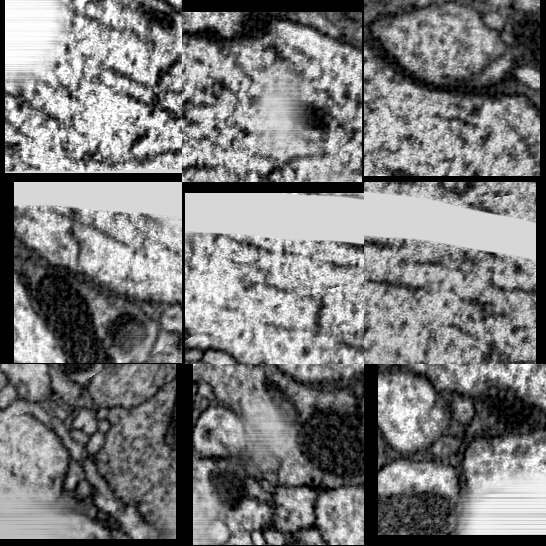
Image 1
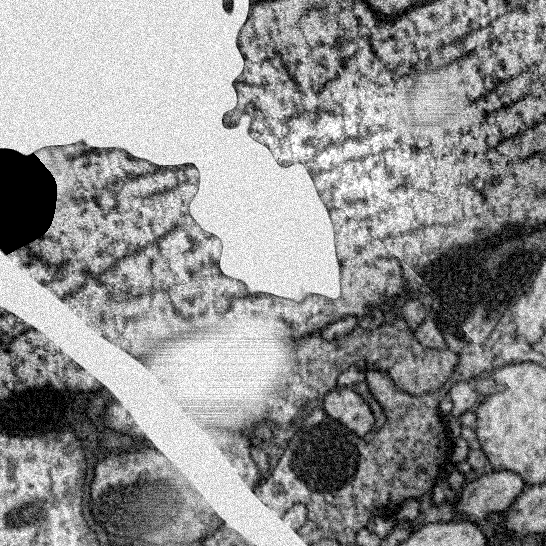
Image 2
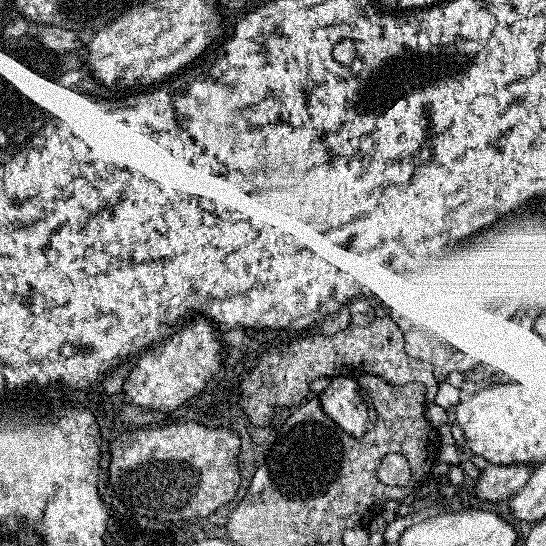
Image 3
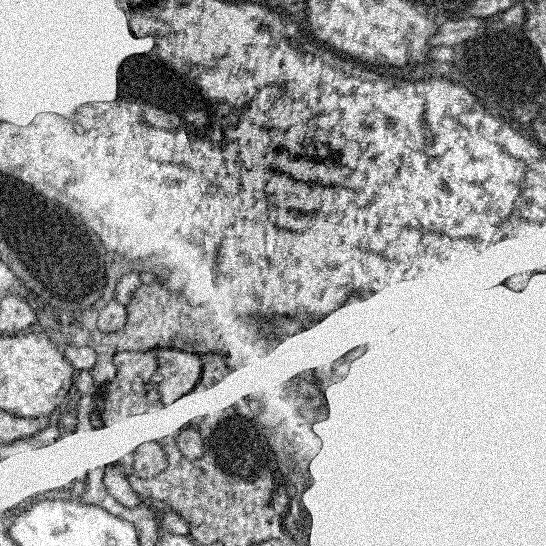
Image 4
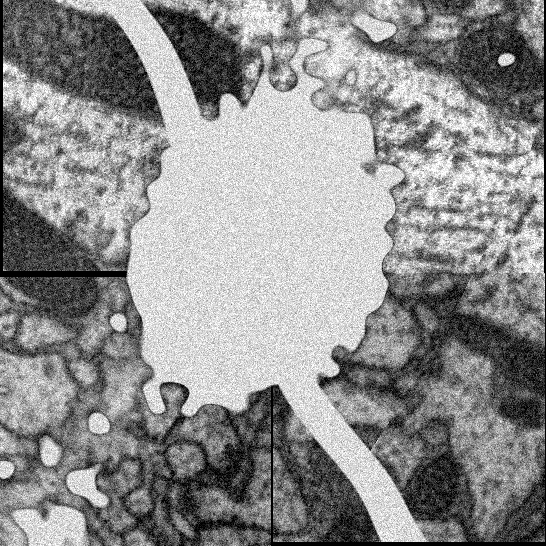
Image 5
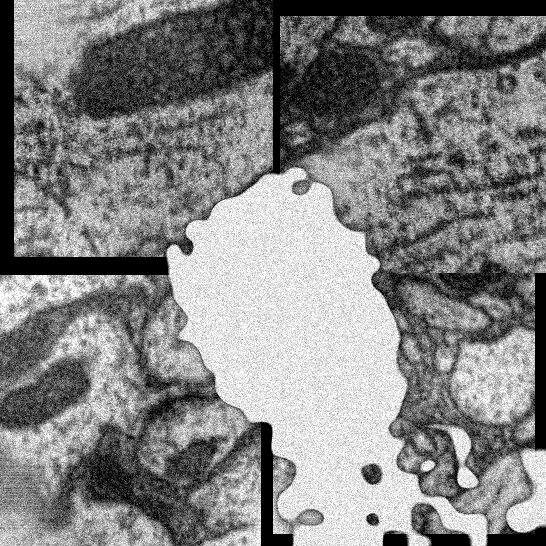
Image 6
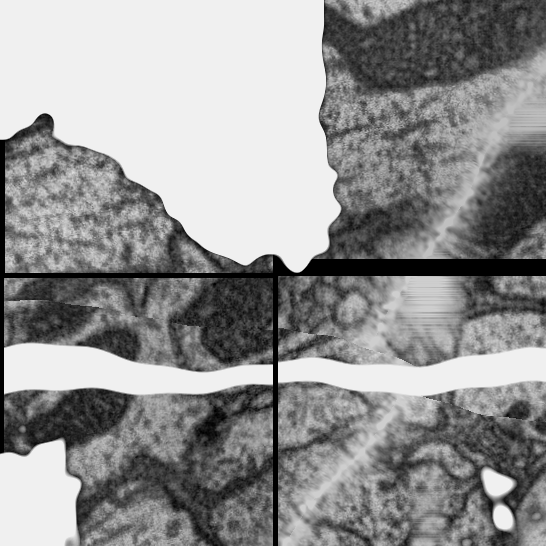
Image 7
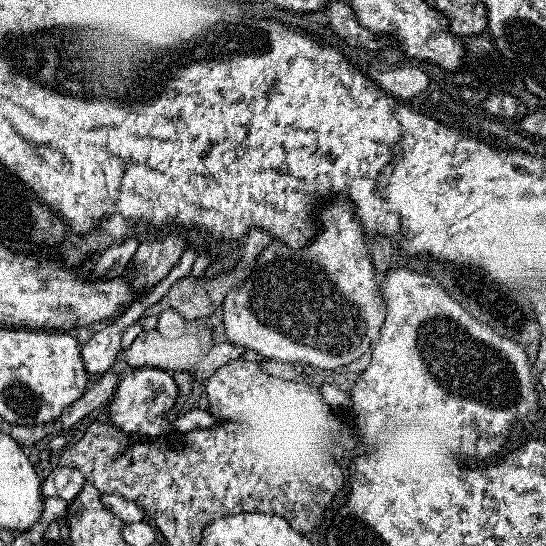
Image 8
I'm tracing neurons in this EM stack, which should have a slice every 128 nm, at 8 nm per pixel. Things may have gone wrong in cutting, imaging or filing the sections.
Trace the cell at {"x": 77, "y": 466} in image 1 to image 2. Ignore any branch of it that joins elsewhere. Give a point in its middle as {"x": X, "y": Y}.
{"x": 476, "y": 458}

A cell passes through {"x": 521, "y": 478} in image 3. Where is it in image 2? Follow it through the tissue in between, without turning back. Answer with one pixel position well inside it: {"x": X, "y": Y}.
{"x": 492, "y": 494}

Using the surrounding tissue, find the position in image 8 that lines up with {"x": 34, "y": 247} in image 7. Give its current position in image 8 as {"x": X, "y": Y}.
{"x": 493, "y": 250}

